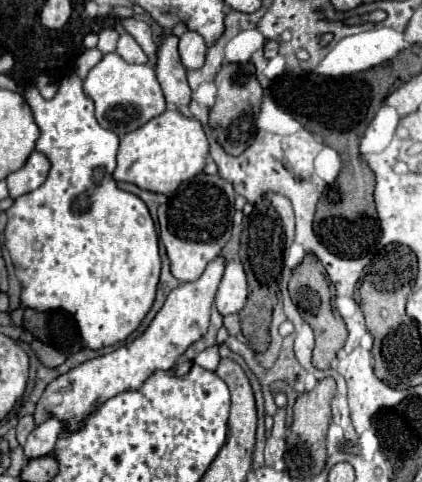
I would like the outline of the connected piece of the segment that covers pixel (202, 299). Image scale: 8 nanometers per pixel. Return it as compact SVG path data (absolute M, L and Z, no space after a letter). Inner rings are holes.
M215 258L199 280L187 282L171 290L167 296L163 308L157 312L149 328L135 340L119 346L117 350L97 356L89 362L83 362L81 366L69 370L69 374L63 374L61 378L55 378L43 392L41 400L35 408L35 424L43 424L49 418L57 418L65 430L77 432L83 428L83 422L99 410L109 398L125 392L125 390L141 390L141 386L147 382L147 378L157 370L171 370L179 356L197 342L209 326L209 312L215 302L215 292L219 286L219 280L223 276L223 258Z

